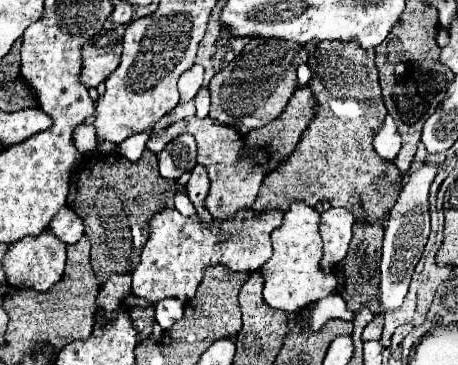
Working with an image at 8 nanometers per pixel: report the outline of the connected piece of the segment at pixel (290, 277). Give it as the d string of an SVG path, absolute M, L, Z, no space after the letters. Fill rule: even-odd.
M294 202L290 210L284 214L284 222L280 228L272 232L272 258L262 266L260 274L264 276L264 300L270 308L278 308L284 312L296 312L320 298L326 298L336 290L336 276L324 274L320 268L322 258L322 240L318 232L320 214L306 206L304 202Z

